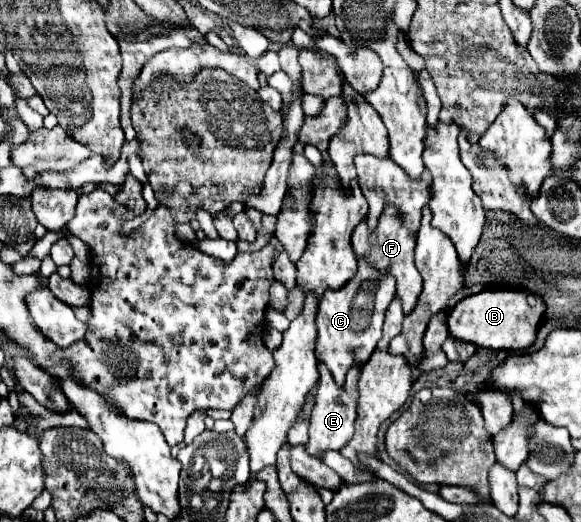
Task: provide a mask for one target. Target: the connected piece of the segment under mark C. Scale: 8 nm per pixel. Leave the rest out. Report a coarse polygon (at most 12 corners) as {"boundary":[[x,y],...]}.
{"boundary":[[359,258],[317,312],[317,356],[339,388],[381,338],[395,278]]}

